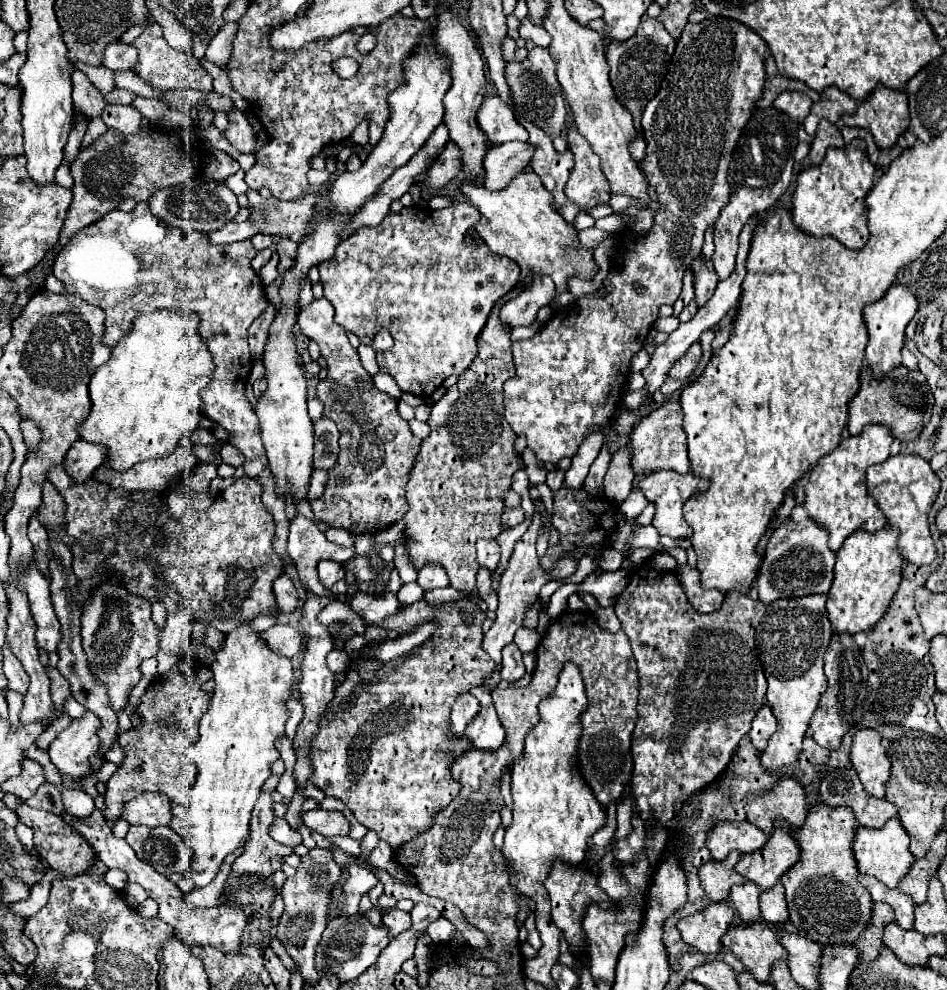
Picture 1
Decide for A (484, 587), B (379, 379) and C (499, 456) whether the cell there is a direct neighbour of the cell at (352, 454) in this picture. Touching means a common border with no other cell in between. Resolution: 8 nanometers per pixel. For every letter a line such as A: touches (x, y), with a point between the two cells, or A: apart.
A: apart
B: touches (381, 390)
C: touches (408, 480)

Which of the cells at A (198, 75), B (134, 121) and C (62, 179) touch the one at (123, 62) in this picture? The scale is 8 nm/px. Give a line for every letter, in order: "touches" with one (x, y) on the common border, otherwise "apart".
A: touches (137, 55)
B: apart
C: apart

